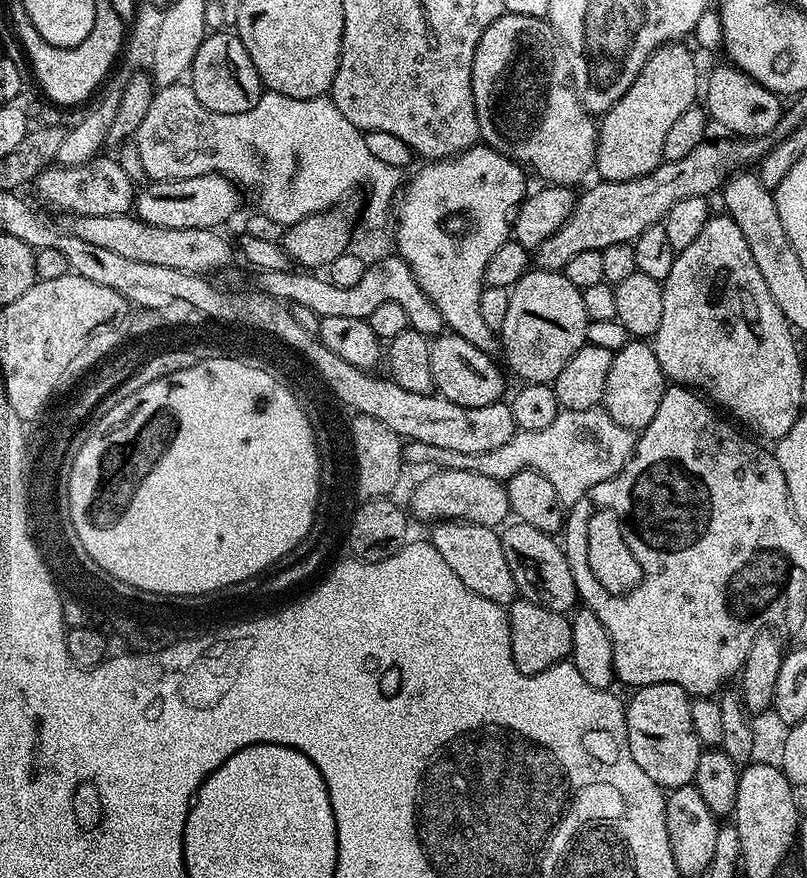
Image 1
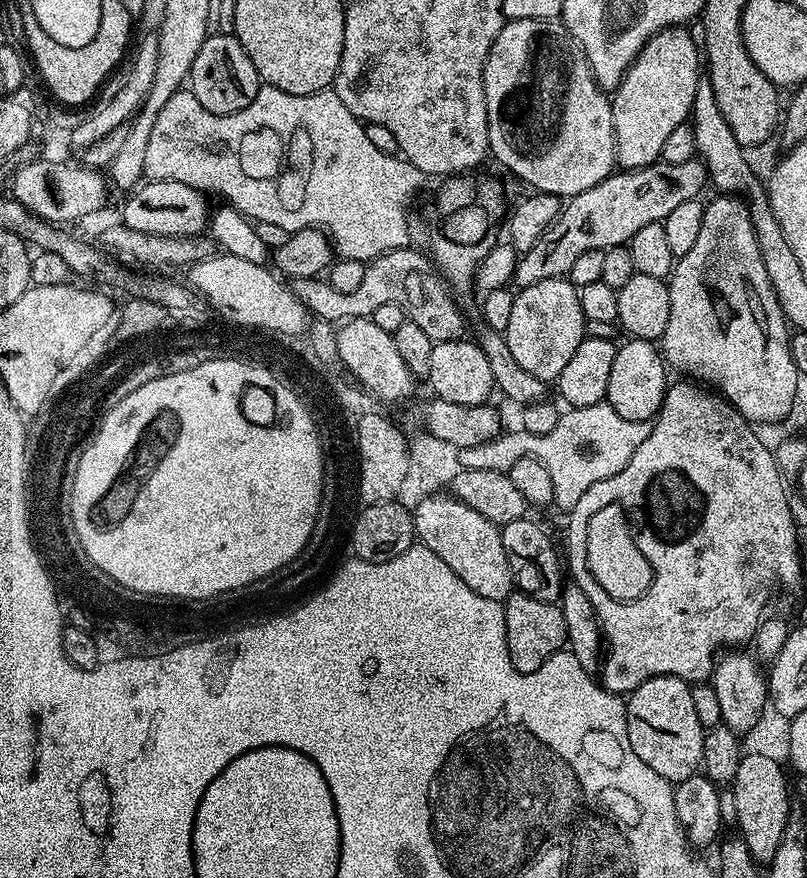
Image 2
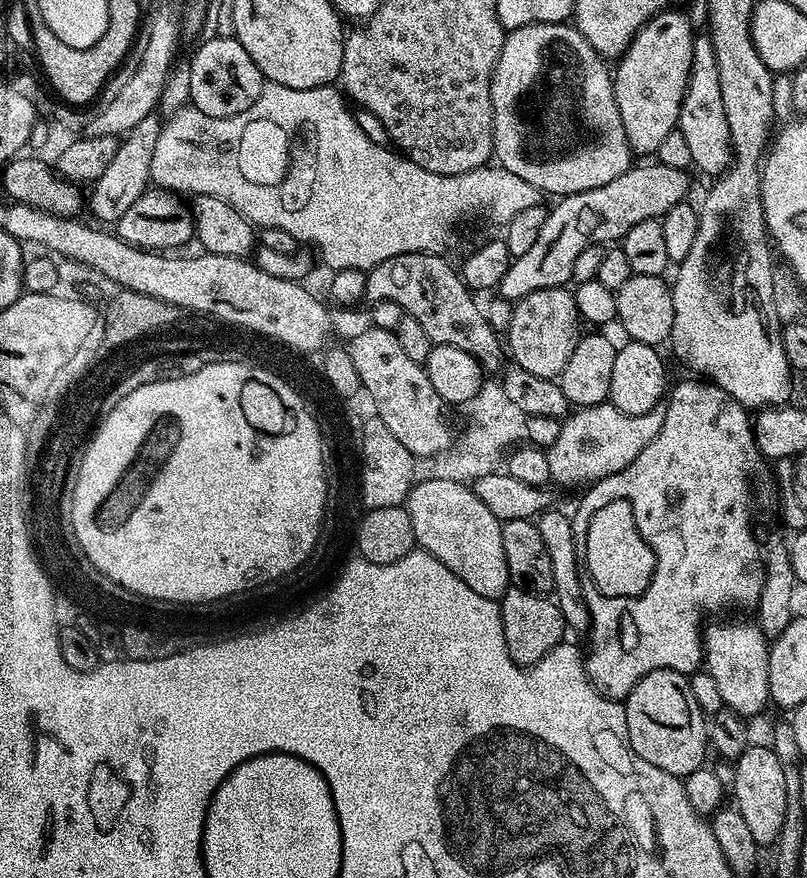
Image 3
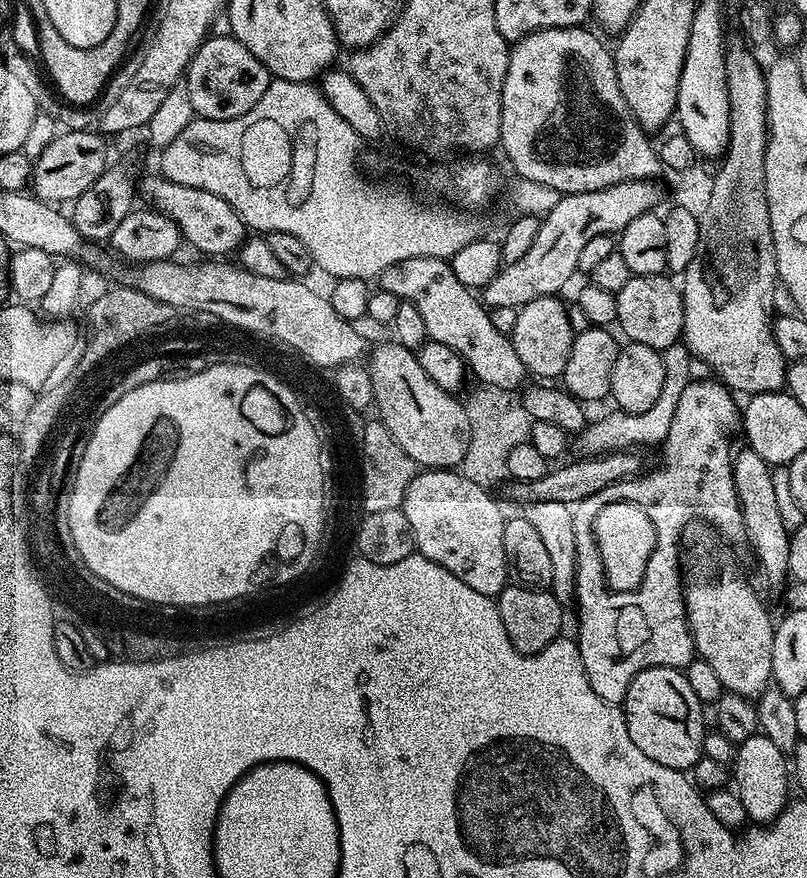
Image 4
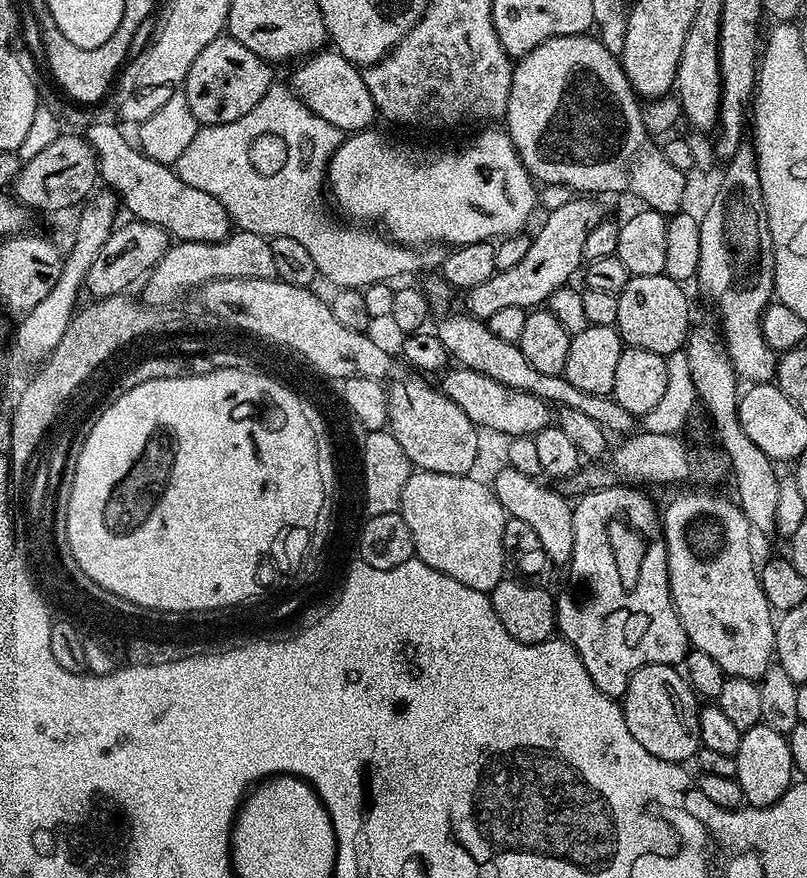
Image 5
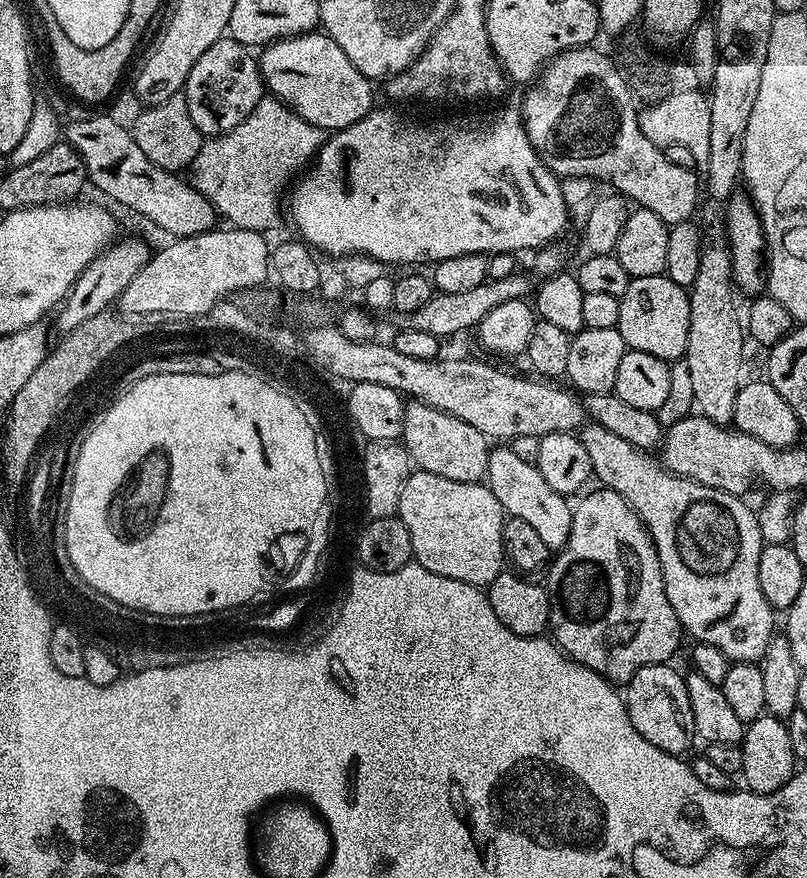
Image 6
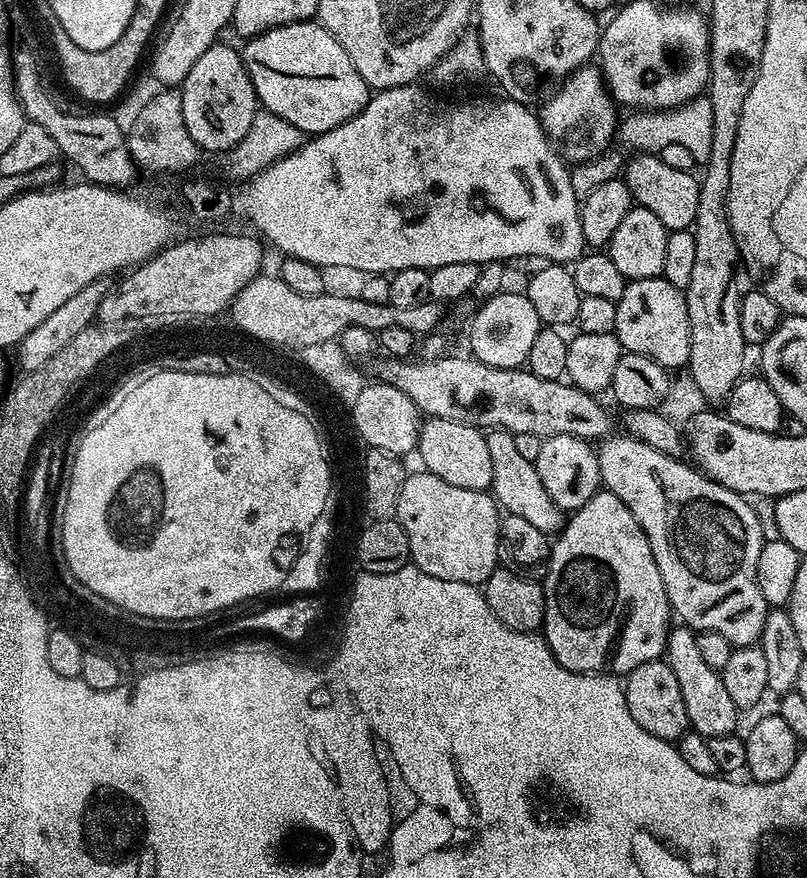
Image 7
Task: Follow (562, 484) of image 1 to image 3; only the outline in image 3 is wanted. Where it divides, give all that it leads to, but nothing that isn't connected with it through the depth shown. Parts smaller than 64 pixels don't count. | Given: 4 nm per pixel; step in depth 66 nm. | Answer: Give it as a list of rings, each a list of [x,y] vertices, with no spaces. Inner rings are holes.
[[[611,402],[595,404],[593,408],[576,408],[561,423],[556,441],[546,449],[552,480],[560,484],[590,486],[597,480],[606,479],[610,474],[621,472],[623,468],[630,466],[630,462],[634,462],[634,458],[638,458],[638,454],[642,454],[642,450],[646,450],[646,446],[650,446],[650,442],[654,442],[654,438],[662,430],[662,422],[666,422],[663,403],[656,404],[654,410],[646,414],[622,414],[622,410],[618,410]]]

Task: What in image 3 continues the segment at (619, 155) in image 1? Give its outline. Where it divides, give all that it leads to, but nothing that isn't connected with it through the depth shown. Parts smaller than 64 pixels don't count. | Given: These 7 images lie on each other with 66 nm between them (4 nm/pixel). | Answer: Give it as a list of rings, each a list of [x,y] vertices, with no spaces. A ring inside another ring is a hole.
[[[665,10],[651,16],[619,57],[620,65],[614,68],[612,85],[618,114],[622,114],[622,126],[626,126],[628,145],[640,158],[656,153],[666,134],[677,131],[680,123],[682,98],[686,94],[697,38],[687,14],[680,11]]]

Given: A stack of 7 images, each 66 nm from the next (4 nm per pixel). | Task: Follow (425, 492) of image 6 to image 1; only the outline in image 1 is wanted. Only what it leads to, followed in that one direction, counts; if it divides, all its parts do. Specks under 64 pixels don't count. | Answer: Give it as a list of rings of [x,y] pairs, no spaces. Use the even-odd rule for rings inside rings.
[[[442,520],[431,525],[432,540],[430,547],[442,554],[442,562],[462,578],[462,583],[474,594],[482,594],[482,598],[490,598],[495,604],[509,605],[517,599],[514,574],[510,574],[510,566],[506,562],[506,554],[502,554],[500,532],[495,528],[487,528],[474,524],[470,520]]]

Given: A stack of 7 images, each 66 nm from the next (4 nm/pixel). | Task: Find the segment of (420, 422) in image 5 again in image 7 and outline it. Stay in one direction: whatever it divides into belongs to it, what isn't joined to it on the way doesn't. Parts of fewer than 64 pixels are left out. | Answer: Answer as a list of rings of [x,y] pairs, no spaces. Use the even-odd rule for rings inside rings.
[[[428,418],[420,425],[418,453],[427,471],[450,486],[462,486],[462,490],[488,492],[494,478],[494,462],[490,462],[490,446],[487,435],[481,429],[457,420]]]

